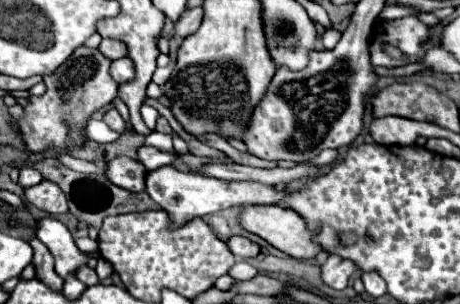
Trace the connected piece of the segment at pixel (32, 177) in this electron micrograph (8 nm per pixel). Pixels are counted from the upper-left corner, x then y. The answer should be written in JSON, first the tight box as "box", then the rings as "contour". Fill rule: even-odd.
{"box":[19,166,43,188],"contour":[[[23,166],[23,168],[21,168],[21,176],[19,176],[19,186],[21,186],[21,188],[35,186],[35,184],[39,184],[41,180],[43,180],[41,172],[35,170],[33,166]]]}

